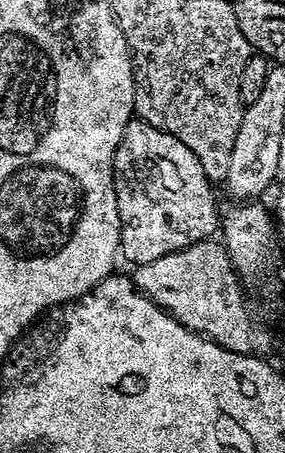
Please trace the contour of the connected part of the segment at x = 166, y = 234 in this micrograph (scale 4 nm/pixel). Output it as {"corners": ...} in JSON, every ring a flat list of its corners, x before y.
{"corners":[[134,118,130,120,127,130,123,130,123,138,117,147,117,153,113,155,113,185,115,186,115,198,119,206,119,222,121,223,121,247,119,252,124,259,126,256,130,260,130,265,136,266,147,262,155,262,155,258,163,258,163,254,178,252,195,242,210,239,214,235,213,231,218,231,219,208,217,212,217,196,213,193,214,185,207,178,199,158,195,158,195,154,191,154,191,150,187,150,187,146,183,146,183,142,179,142,179,138,175,138,163,130,155,130,155,126,151,126,146,120]]}

